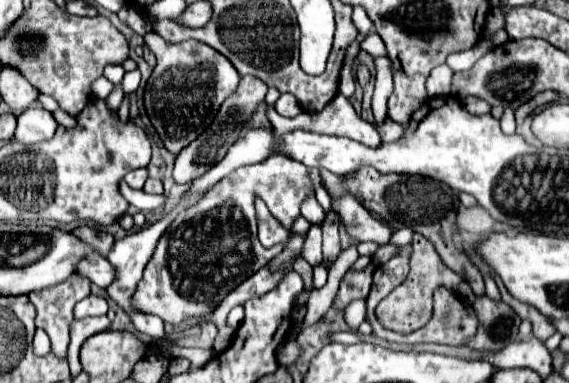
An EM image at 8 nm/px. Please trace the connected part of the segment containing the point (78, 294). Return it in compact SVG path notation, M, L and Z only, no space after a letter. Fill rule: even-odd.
M71 275L61 285L31 291L27 295L37 309L35 325L51 337L51 353L57 355L59 359L67 357L69 323L73 321L73 309L89 293L91 293L89 281L79 275Z

